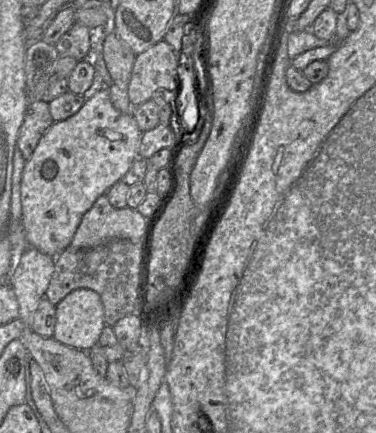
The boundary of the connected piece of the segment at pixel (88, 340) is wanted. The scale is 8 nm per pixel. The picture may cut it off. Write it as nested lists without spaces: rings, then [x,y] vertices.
[[[75,289],[56,305],[53,337],[68,347],[90,350],[105,326],[104,306],[94,290]]]

